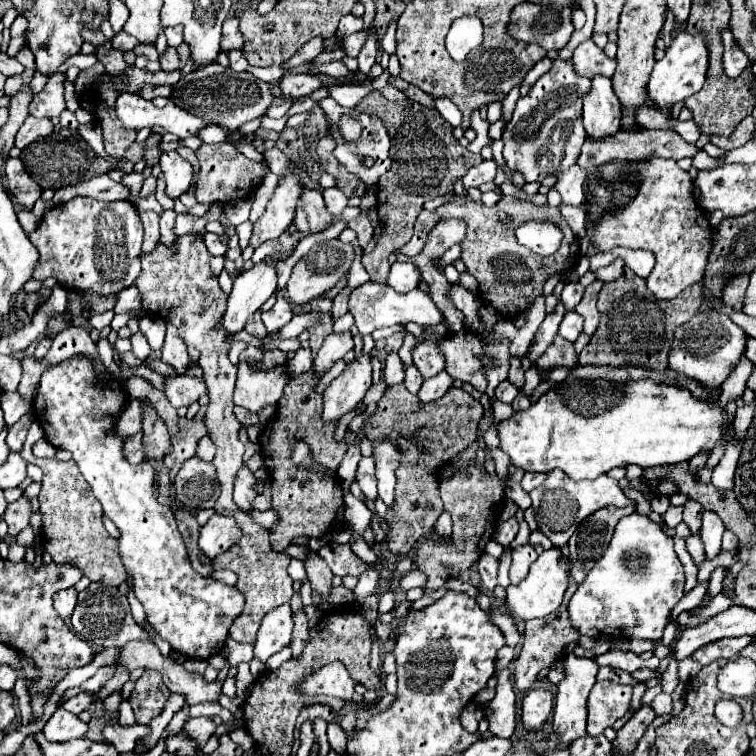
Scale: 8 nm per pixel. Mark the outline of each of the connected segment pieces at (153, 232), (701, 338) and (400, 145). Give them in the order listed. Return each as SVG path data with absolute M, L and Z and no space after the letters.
M153 211L147 213L139 213L143 227L145 227L145 241L143 241L143 253L149 253L151 249L155 249L155 245L159 245L159 215Z
M709 311L709 313L697 313L691 321L675 329L675 337L667 361L669 361L669 369L693 377L709 387L715 387L727 379L727 375L739 363L739 357L743 353L745 353L743 329L739 329L727 315Z
M371 91L371 95L363 97L357 103L359 111L369 115L375 115L375 105L383 105L379 117L391 137L393 165L385 175L379 177L377 213L383 225L383 235L375 249L369 255L363 255L363 265L371 281L385 283L389 273L387 257L391 253L397 253L405 243L409 243L409 239L413 237L415 219L421 213L423 205L439 195L451 193L455 179L463 177L465 169L481 163L483 159L481 155L473 155L459 145L459 141L453 137L453 127L441 117L437 109L427 109L415 101L389 103L379 91Z

